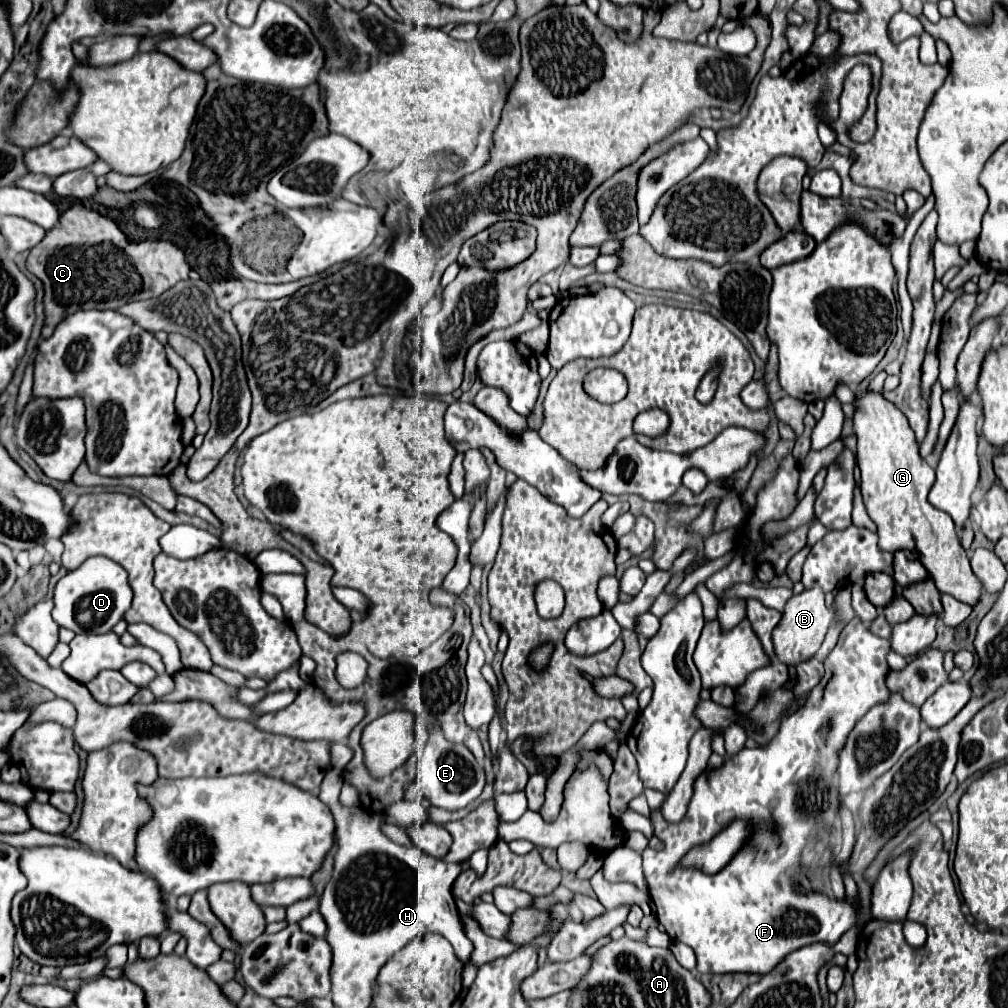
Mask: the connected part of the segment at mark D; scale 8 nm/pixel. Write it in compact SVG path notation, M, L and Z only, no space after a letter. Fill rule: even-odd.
M90 557L56 583L52 619L74 633L106 633L124 617L130 603L132 591L126 571L106 557Z

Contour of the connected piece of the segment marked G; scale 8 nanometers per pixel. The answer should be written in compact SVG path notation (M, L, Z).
M866 391L864 397L854 401L854 435L856 435L856 453L858 453L858 469L862 473L862 497L864 505L868 509L870 519L878 527L878 537L880 537L880 547L882 551L898 551L898 549L908 549L918 555L918 561L928 569L934 571L930 573L934 581L938 583L940 593L950 593L958 601L974 607L984 591L980 579L974 575L968 555L958 543L958 535L954 529L954 523L950 523L950 517L936 507L928 503L928 491L934 485L934 469L920 457L918 453L918 441L914 437L914 431L908 425L906 415L894 407L892 401L888 401L882 393L876 391Z

